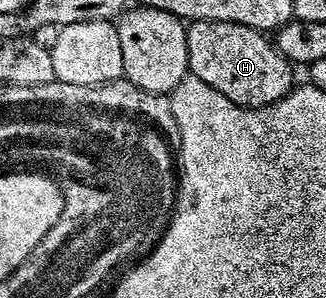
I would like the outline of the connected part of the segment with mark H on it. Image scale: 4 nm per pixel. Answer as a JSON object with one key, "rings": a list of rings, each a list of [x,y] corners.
{"rings":[[[188,22],[186,26],[186,48],[188,49],[188,68],[191,77],[210,84],[226,100],[239,106],[269,106],[282,96],[286,96],[294,85],[292,79],[293,63],[277,48],[275,41],[267,33],[233,22]]]}

